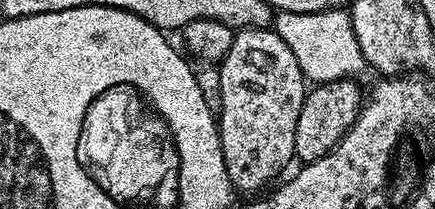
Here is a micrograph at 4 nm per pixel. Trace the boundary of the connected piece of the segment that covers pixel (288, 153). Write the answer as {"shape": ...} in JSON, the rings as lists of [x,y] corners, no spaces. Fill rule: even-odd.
{"shape":[[[271,27],[239,29],[226,58],[220,61],[219,67],[222,108],[218,115],[218,127],[226,174],[237,193],[263,193],[273,183],[271,180],[288,163],[293,163],[296,154],[294,126],[298,126],[298,110],[302,110],[306,91],[304,75],[298,66],[298,58],[294,58],[294,50],[290,50],[290,46],[286,46],[286,42],[282,42],[282,38]]]}

